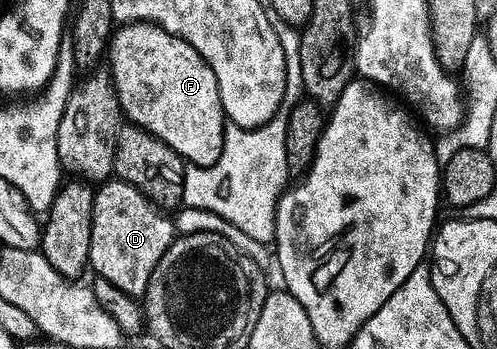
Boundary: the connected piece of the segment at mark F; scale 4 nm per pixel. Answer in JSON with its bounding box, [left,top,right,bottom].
[109,24,229,168]

